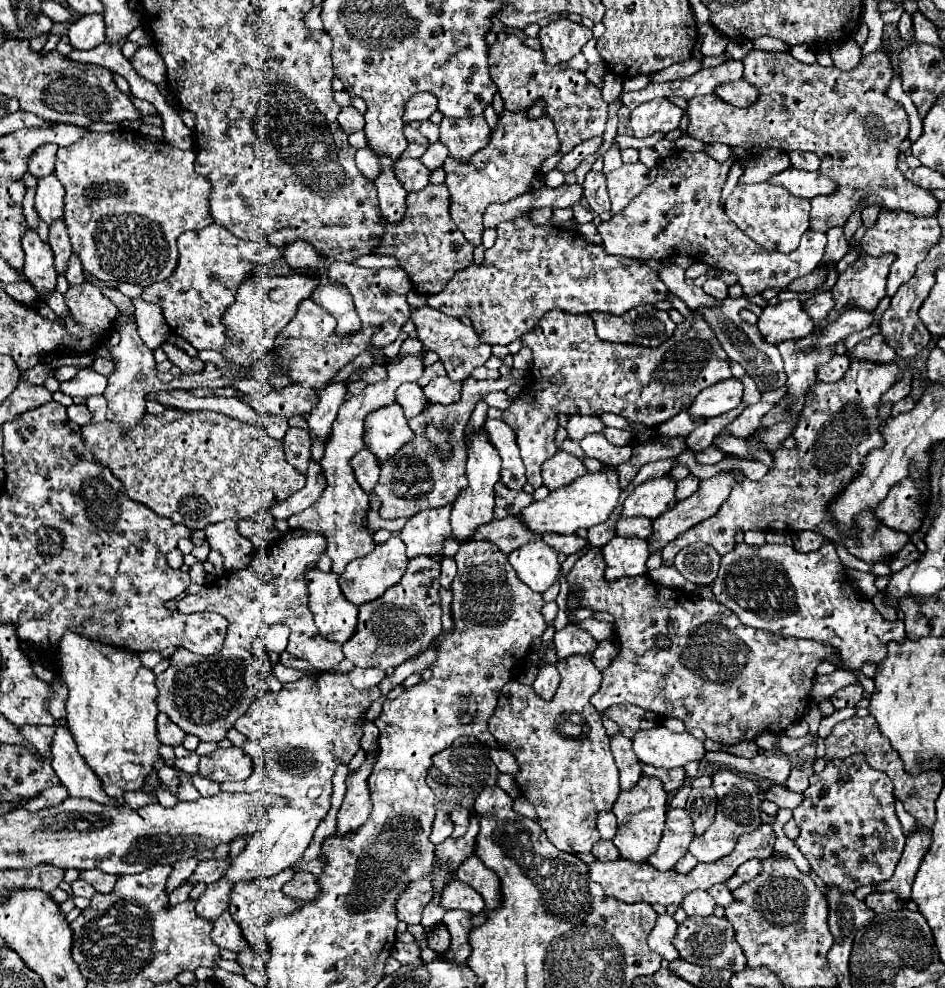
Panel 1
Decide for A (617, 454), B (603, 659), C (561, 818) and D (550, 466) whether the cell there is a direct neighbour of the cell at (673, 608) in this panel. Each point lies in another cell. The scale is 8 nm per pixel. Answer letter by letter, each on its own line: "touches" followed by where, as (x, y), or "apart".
A: apart
B: touches (616, 654)
C: touches (594, 693)
D: apart

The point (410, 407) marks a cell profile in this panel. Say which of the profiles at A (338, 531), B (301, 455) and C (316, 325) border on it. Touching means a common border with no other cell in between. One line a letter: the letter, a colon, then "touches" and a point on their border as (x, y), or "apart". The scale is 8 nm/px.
A: touches (399, 385)
B: apart
C: apart

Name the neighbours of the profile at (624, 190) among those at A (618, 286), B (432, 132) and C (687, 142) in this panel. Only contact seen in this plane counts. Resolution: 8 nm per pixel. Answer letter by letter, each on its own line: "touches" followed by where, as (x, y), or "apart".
A: apart
B: apart
C: apart

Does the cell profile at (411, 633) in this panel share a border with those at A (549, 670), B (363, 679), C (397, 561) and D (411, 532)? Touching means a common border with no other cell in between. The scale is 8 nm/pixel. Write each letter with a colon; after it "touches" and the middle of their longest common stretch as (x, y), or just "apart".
A: apart
B: touches (371, 667)
C: touches (388, 588)
D: touches (424, 556)

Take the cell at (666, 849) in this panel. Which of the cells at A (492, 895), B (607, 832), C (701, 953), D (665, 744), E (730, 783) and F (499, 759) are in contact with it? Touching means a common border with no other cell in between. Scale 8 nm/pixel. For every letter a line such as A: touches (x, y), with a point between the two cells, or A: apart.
A: apart
B: apart
C: apart
D: apart
E: touches (690, 843)
F: apart

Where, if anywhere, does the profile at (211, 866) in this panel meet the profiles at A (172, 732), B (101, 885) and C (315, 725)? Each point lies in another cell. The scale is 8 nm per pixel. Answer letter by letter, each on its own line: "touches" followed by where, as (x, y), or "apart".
A: apart
B: apart
C: touches (226, 868)

